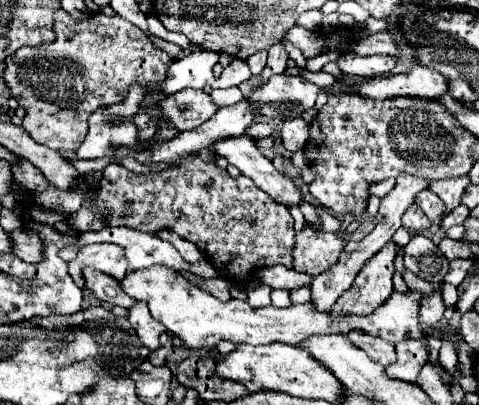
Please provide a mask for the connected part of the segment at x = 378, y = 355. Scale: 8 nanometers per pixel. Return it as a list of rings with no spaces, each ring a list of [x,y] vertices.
[[[352,331],[348,335],[348,339],[360,347],[362,351],[366,351],[374,361],[382,363],[384,367],[386,365],[392,365],[392,361],[396,361],[396,351],[394,351],[394,345],[380,339],[380,337],[372,337],[372,335],[366,335],[362,331]]]

